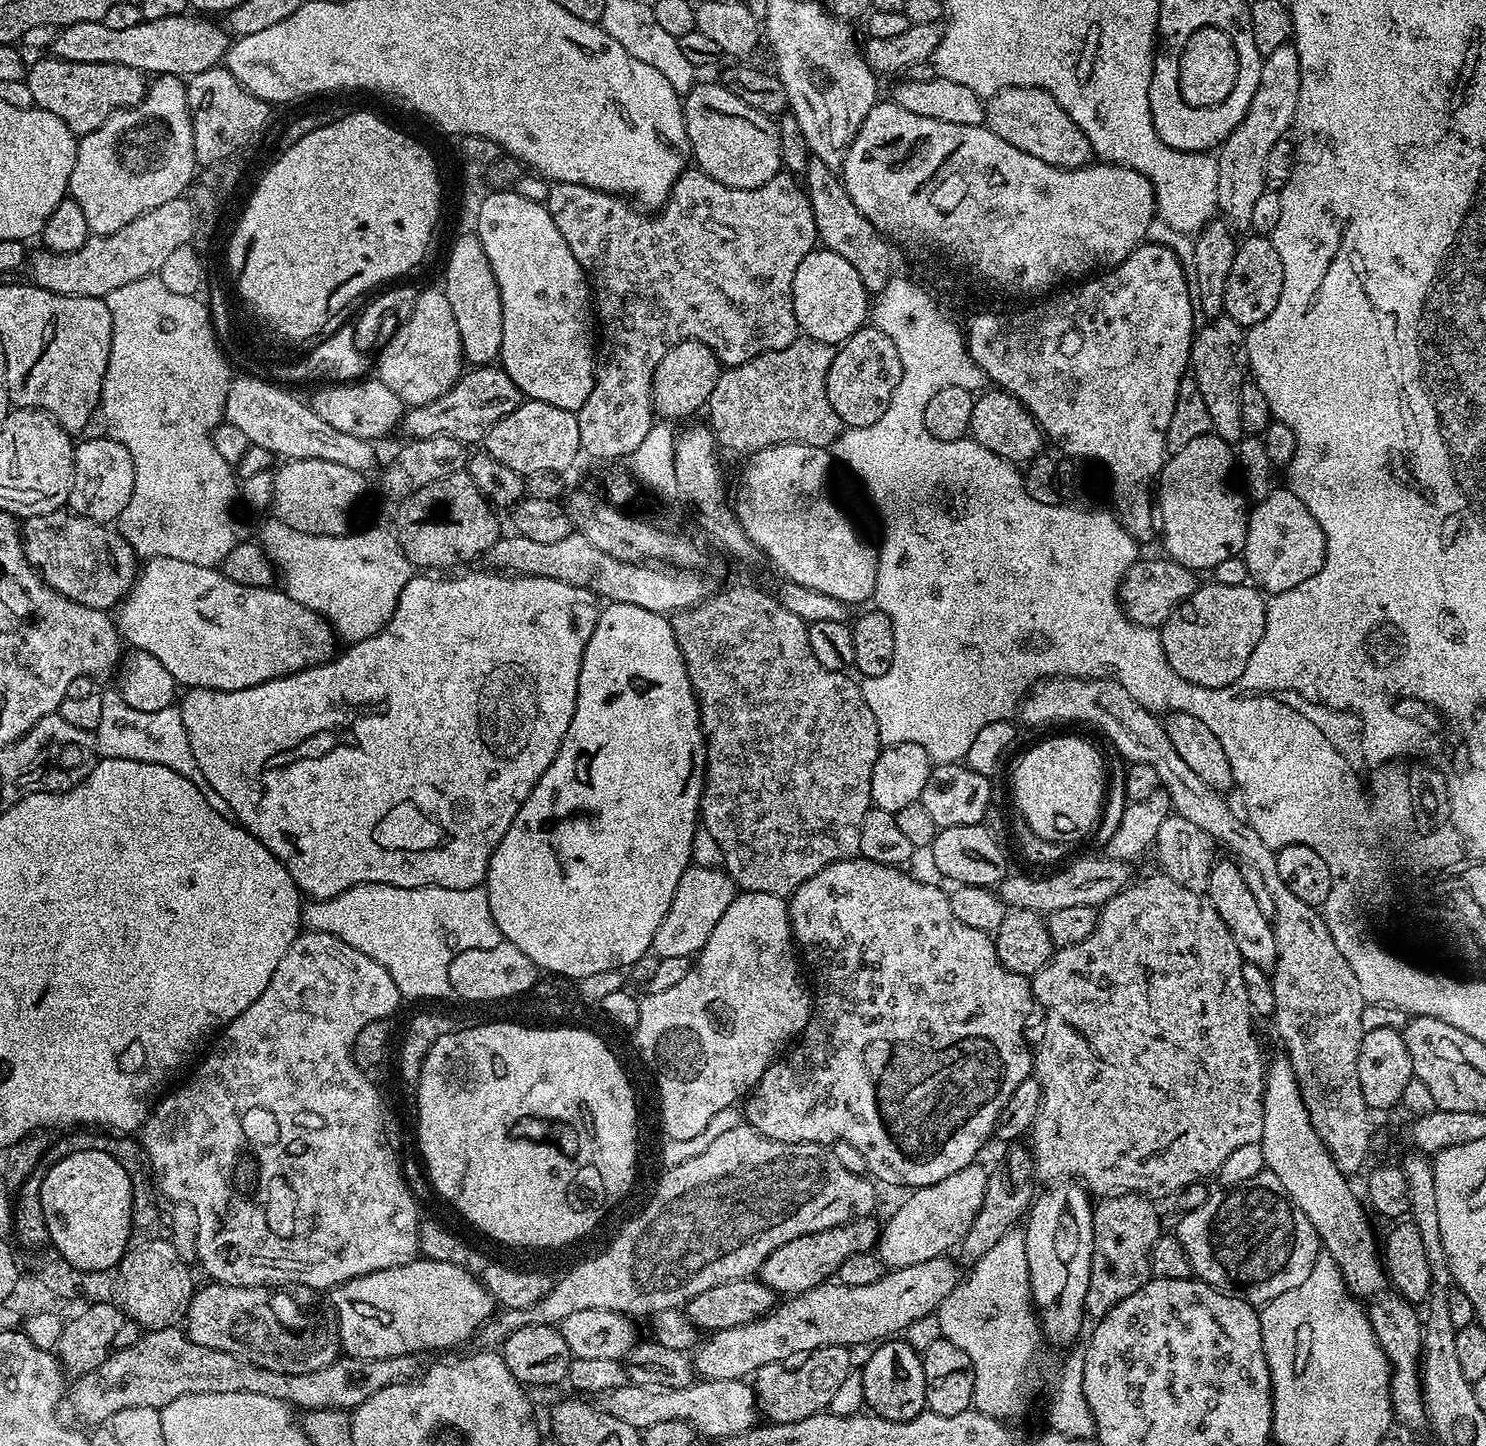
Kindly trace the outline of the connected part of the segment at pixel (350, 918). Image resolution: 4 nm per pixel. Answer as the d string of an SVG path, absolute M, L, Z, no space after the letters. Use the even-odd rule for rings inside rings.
M359 884L329 900L312 900L302 908L302 924L313 932L334 934L342 938L346 946L362 950L366 958L374 958L378 966L386 966L394 986L398 986L401 997L408 1000L436 1000L449 995L452 987L448 981L450 962L462 950L490 950L490 946L502 943L502 937L494 918L490 914L488 893L483 887L470 890L449 888L399 888L389 884Z

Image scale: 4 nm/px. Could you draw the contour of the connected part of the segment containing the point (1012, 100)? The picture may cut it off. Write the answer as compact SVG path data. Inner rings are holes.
M1014 86L987 97L984 124L998 138L1010 142L1010 146L1018 146L1018 150L1034 154L1034 158L1042 158L1042 162L1055 168L1083 168L1094 156L1086 134L1074 126L1056 99L1041 88Z

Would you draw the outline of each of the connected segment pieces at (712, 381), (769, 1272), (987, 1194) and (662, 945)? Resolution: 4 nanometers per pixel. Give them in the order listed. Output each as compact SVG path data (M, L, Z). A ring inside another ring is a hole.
M684 340L674 346L658 362L652 375L652 407L657 417L668 422L677 422L683 416L692 416L707 405L710 394L714 394L714 386L718 382L722 365L716 359L716 353L697 340Z
M861 1218L830 1230L818 1230L814 1234L794 1238L794 1242L778 1246L778 1250L774 1250L774 1254L762 1262L758 1279L777 1294L799 1294L817 1288L835 1277L842 1262L850 1258L850 1254L871 1252L877 1247L878 1224L874 1221L872 1218Z
M1016 1142L1005 1147L1008 1149L1004 1152L1004 1161L1001 1162L1000 1168L991 1169L989 1167L987 1169L982 1204L970 1230L958 1245L958 1252L961 1252L968 1262L980 1260L982 1254L986 1254L986 1250L991 1250L994 1242L998 1242L998 1238L1002 1238L1002 1234L1015 1229L1021 1223L1022 1217L1027 1213L1034 1199L1032 1153L1025 1145L1024 1148L1022 1145L1023 1143Z
M689 866L682 874L682 882L678 882L678 890L674 890L674 902L670 902L670 910L666 918L662 918L662 926L658 926L654 934L651 951L661 960L695 957L706 946L714 926L718 926L718 918L726 914L726 906L735 900L737 891L728 873L720 868Z

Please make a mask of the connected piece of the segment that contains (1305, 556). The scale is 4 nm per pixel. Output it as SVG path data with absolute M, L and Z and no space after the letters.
M1280 486L1265 500L1255 501L1249 511L1242 557L1248 567L1249 577L1265 593L1294 590L1294 586L1302 586L1306 578L1314 578L1314 574L1322 570L1326 558L1326 538L1322 534L1322 526L1314 522L1314 514L1310 514L1310 510L1306 510L1306 506L1302 506L1300 499L1287 487Z

